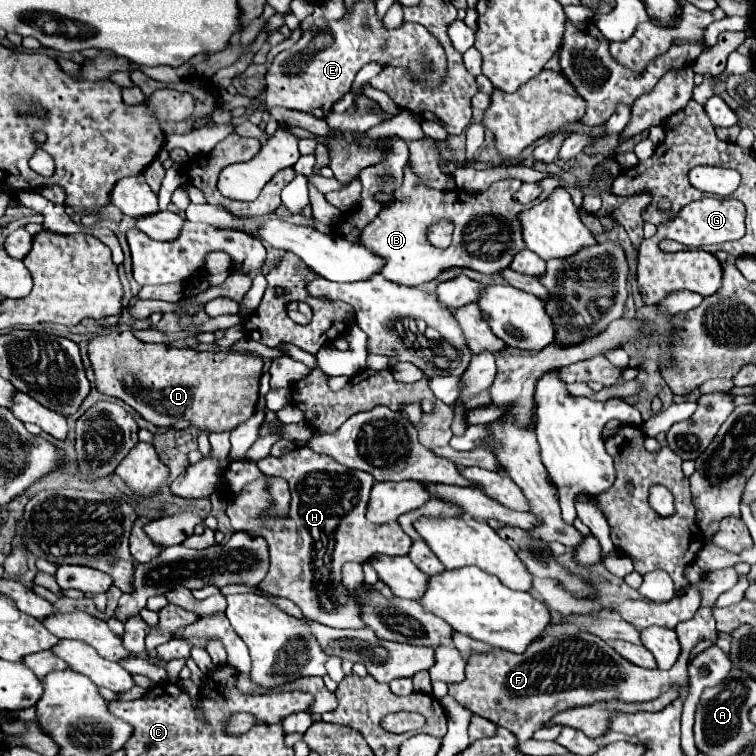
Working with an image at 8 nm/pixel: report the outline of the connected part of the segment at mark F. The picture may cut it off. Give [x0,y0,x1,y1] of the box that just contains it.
[448,608,718,742]

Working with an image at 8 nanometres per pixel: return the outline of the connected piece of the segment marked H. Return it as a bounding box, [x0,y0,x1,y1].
[226,448,412,628]

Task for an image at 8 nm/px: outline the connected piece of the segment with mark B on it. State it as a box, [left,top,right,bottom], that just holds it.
[360,166,582,286]

